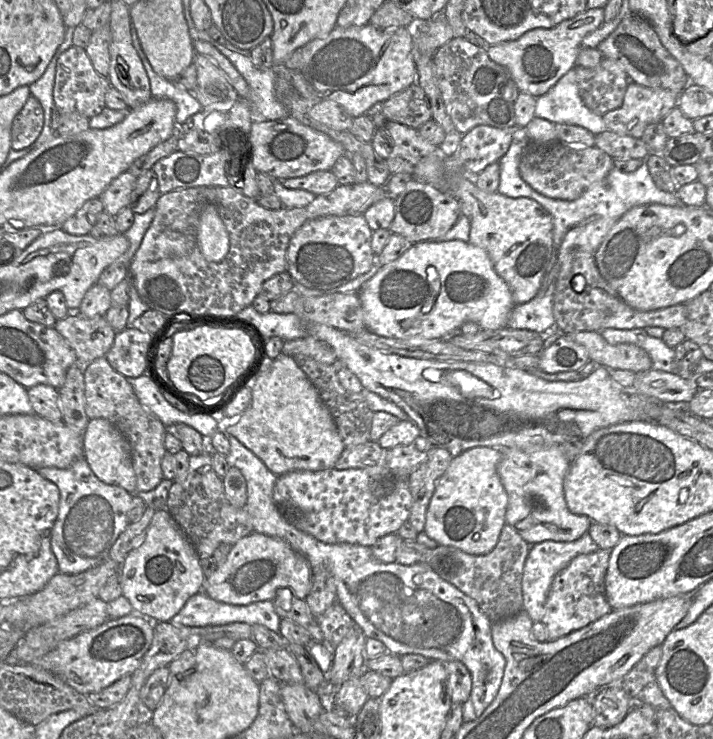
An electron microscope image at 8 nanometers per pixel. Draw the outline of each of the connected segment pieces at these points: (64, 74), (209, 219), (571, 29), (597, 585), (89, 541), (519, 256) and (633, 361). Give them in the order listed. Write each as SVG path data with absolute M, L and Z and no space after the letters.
M71 46L61 54L56 64L53 100L59 114L79 113L87 118L98 115L105 107L108 79L94 69L84 48Z
M205 206L202 210L197 241L208 261L219 262L229 252L229 234L215 206Z
M604 8L587 9L553 28L535 28L516 40L504 41L487 48L491 60L510 72L521 92L535 98L545 94L567 71L576 66L583 39L604 22Z
M601 550L575 557L551 584L542 623L548 631L548 641L571 634L609 614L613 609L605 592L605 577L610 550Z
M84 456L65 469L40 468L36 471L54 483L60 491L58 516L51 537L51 549L57 559L59 573L77 575L97 566L105 559L109 559L108 554L112 545L129 525L127 513L132 508L133 495L119 486L100 481Z
M468 174L454 178L451 194L470 206L468 242L486 251L496 273L509 286L515 305L529 302L541 286L552 254L553 218L550 213L528 197L512 198L497 191L483 191Z
M598 331L567 334L574 342L584 346L589 359L608 369L630 370L635 373L651 369L647 352L635 344L609 344Z

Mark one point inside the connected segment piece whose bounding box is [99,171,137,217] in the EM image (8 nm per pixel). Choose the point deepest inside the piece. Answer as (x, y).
(117, 195)

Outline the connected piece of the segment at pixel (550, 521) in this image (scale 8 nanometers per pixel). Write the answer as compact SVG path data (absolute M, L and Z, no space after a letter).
M549 445L538 450L502 449L497 472L508 495L505 523L511 526L528 545L532 546L544 541L575 541L587 533L593 523L584 515L572 514L566 505L563 485L569 466L570 462L564 457L560 445Z

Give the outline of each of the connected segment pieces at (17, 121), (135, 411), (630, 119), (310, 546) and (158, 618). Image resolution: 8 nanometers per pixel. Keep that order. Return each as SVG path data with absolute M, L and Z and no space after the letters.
M30 95L15 116L11 126L11 148L22 150L39 136L44 124L44 111L37 98Z
M105 356L82 366L85 382L85 412L88 418L108 420L128 440L136 475L135 493L155 489L164 479L161 461L167 453L164 447L167 427L142 406L129 379L114 370Z
M633 82L627 85L621 106L605 113L602 116L603 122L608 130L618 135L641 138L648 125L661 122L671 109L677 107L680 93L651 89Z
M232 435L229 443L230 451L226 455L226 461L230 467L238 468L246 480L247 501L244 508L250 516L253 532L287 542L294 551L308 560L313 575L315 570L328 570L335 582L337 602L353 619L355 626L360 628L367 638L381 641L386 646L388 653L397 656L420 654L430 660L462 662L471 674L470 701L476 717L479 717L499 691L506 659L494 647L491 635L492 622L481 612L477 602L454 585L443 580L426 563L413 565L403 565L397 562L383 563L373 556L370 547L350 543L327 544L298 530L280 515L273 502L273 490L278 476L273 474L253 452Z
M166 509L156 511L147 528L143 543L128 553L120 567L122 596L132 605L133 613L154 623L169 622L190 597L203 590L205 580L198 553Z

